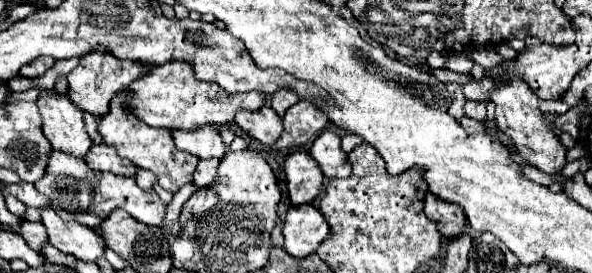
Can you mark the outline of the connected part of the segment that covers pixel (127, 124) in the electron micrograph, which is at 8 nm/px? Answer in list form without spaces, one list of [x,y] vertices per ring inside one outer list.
[[[130,90],[118,92],[110,102],[110,110],[98,118],[98,132],[104,140],[104,144],[114,146],[122,158],[130,160],[138,168],[152,170],[158,176],[158,182],[162,188],[166,188],[170,192],[180,190],[184,184],[188,184],[192,180],[192,174],[194,174],[200,158],[190,152],[178,150],[174,146],[174,138],[172,138],[170,130],[152,128],[146,122],[142,122],[140,118],[134,118],[132,110],[126,106],[130,96],[132,96]]]

